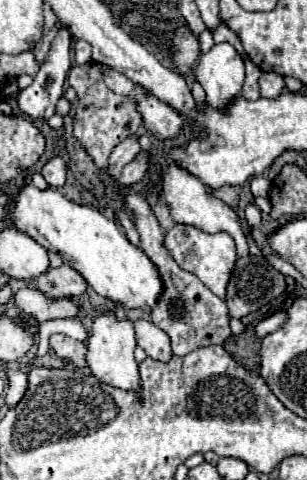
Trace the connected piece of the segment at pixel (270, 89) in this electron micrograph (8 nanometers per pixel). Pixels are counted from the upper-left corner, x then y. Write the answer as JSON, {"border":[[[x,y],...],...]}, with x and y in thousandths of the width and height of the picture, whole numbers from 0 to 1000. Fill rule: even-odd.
{"border":[[[853,148],[853,160],[840,165],[840,181],[847,181],[847,198],[853,202],[893,206],[925,185],[925,160],[906,156],[906,152],[893,152],[893,148],[879,148],[879,152]]]}

